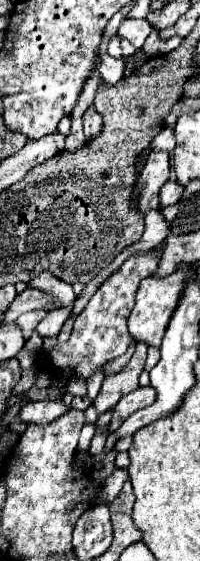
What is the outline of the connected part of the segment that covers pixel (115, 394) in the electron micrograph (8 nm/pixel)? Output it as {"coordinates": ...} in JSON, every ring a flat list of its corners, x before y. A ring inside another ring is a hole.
{"coordinates":[[136,343,136,351,134,351,132,359,128,361,128,365,120,373,104,379,104,385,92,403,98,415,110,411,120,401,122,395,126,395,128,391,134,391,138,387,138,377,144,369,144,361,146,361,146,349,148,349,146,343]]}

